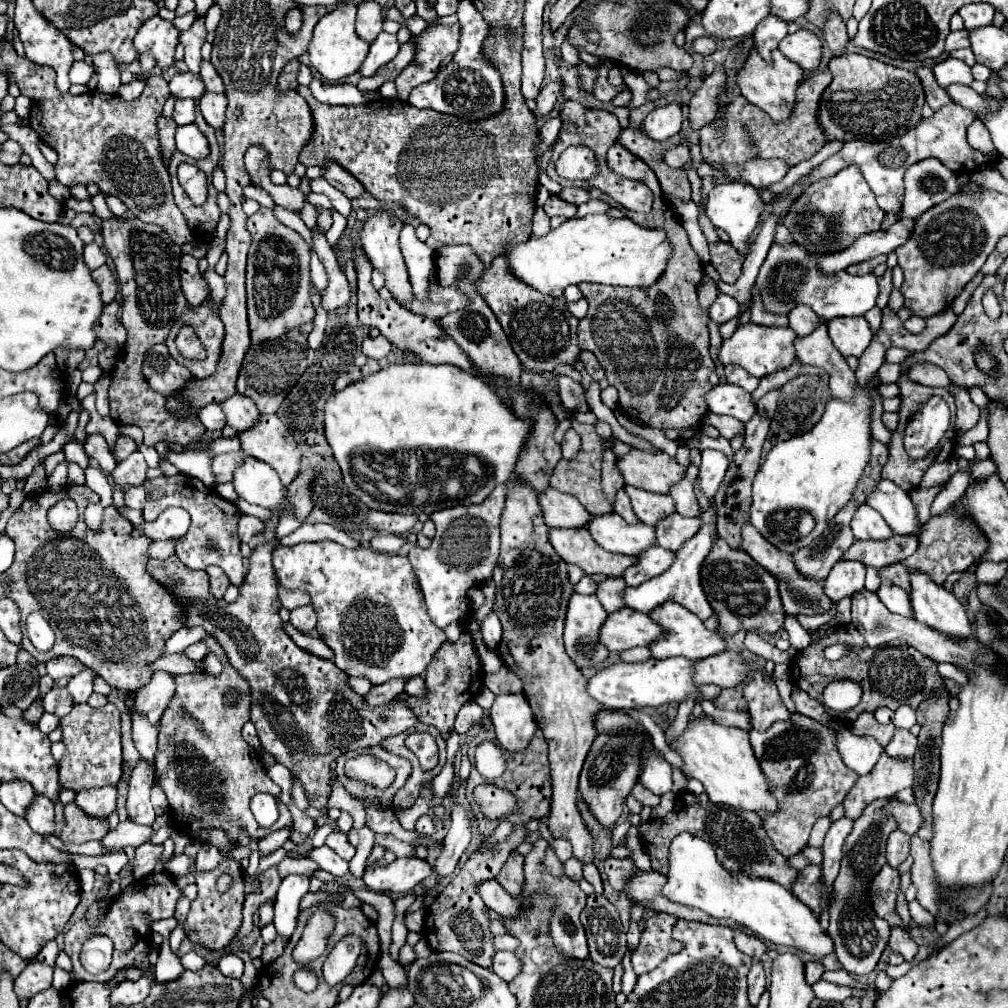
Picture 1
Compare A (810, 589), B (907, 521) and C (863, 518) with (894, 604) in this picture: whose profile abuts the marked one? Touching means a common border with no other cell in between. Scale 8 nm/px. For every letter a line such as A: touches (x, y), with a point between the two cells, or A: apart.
A: apart
B: apart
C: apart

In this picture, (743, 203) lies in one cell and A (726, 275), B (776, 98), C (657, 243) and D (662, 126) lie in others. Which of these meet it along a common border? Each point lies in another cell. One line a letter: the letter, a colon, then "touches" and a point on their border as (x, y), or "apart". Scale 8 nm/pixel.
A: touches (735, 249)
B: apart
C: apart
D: apart

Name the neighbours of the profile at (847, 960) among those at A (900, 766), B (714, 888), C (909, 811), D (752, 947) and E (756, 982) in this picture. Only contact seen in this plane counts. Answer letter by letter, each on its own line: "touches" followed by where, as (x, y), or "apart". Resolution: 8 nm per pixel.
A: touches (868, 804)
B: touches (831, 937)
C: touches (891, 815)
D: apart
E: apart

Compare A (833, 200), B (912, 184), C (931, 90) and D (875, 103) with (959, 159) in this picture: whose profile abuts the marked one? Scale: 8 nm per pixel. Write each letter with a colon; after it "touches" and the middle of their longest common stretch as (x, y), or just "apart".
A: touches (864, 180)
B: touches (921, 160)
C: touches (942, 107)
D: touches (887, 140)

